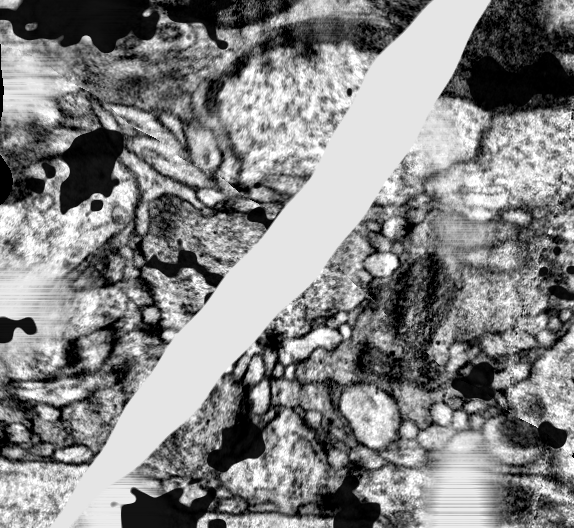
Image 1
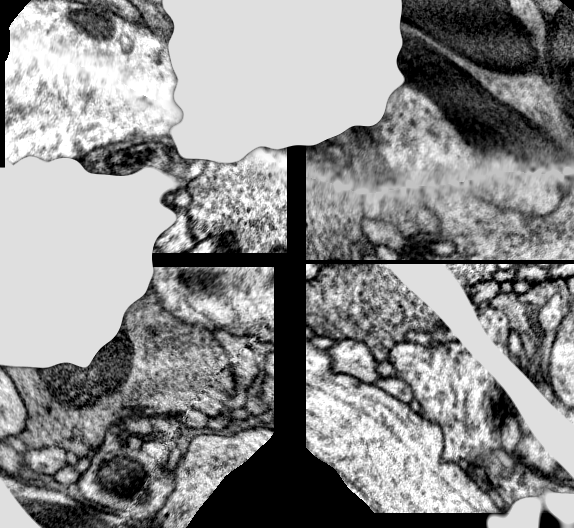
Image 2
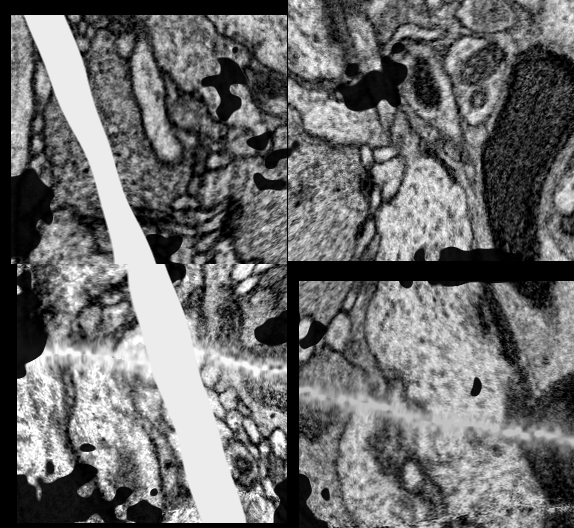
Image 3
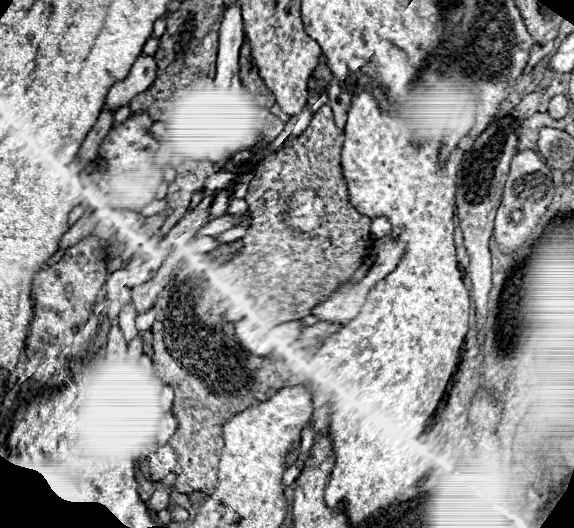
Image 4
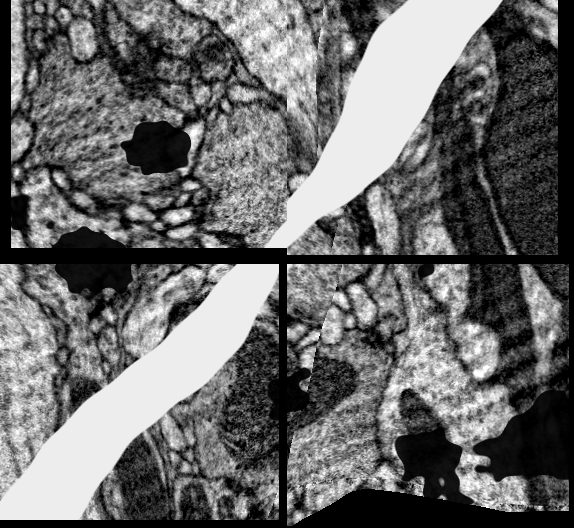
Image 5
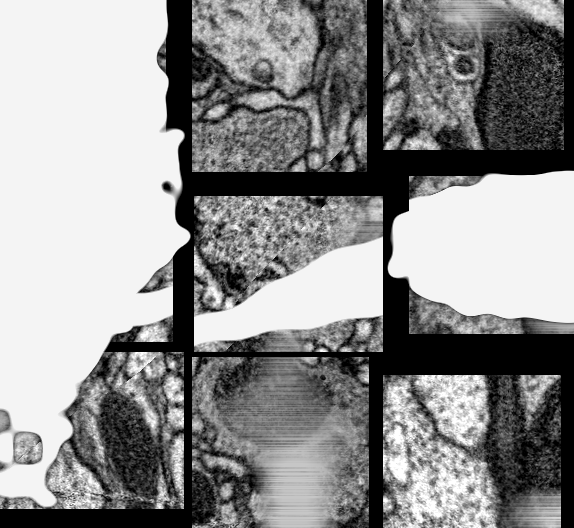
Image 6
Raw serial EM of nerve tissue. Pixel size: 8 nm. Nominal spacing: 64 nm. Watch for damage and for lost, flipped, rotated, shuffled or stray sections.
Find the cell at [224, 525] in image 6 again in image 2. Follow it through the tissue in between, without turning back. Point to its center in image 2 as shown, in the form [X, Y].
[155, 449]

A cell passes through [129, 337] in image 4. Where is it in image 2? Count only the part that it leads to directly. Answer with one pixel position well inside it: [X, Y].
[50, 460]

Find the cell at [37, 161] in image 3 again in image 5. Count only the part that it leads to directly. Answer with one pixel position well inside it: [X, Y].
[17, 142]

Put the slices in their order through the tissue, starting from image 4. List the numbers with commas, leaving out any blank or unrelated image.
4, 3, 1, 6, 2, 5

